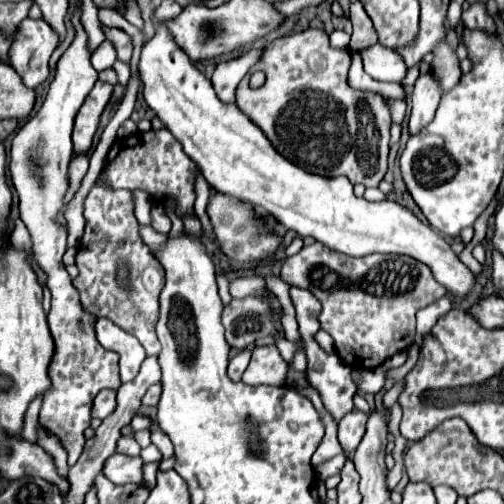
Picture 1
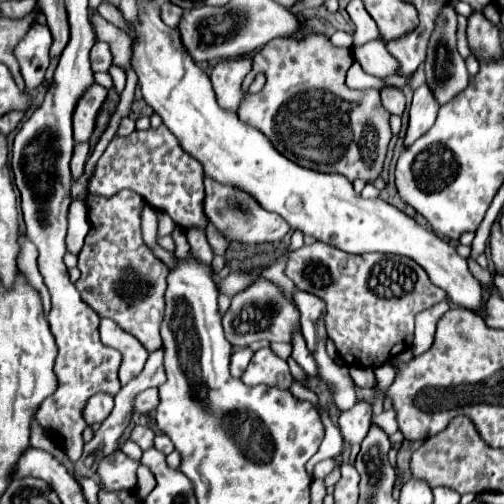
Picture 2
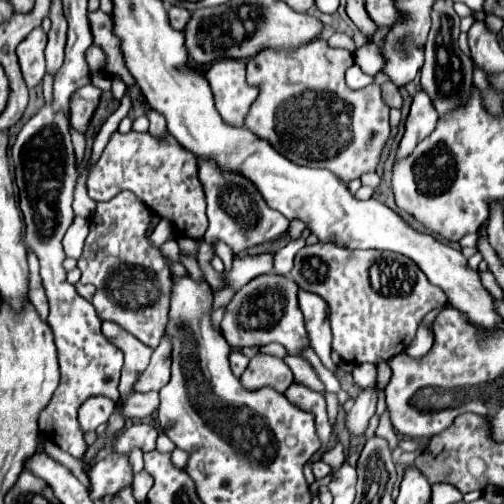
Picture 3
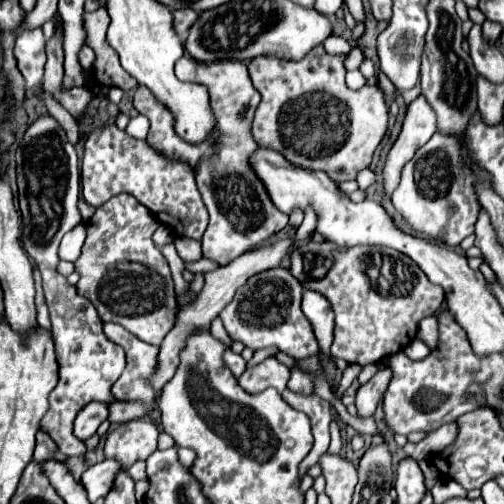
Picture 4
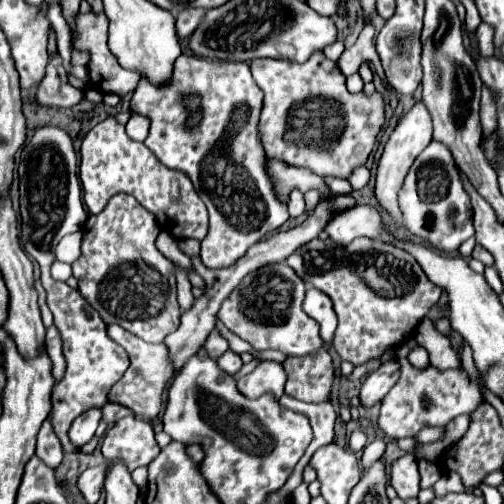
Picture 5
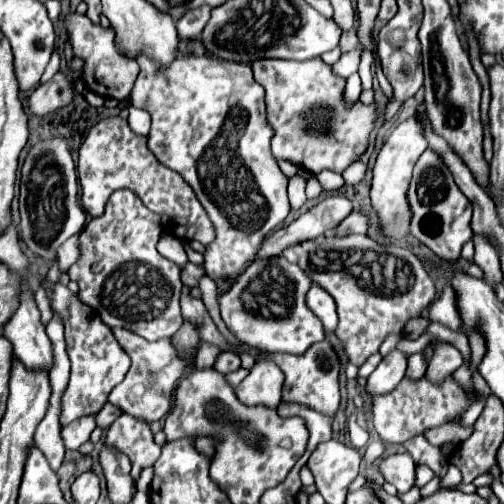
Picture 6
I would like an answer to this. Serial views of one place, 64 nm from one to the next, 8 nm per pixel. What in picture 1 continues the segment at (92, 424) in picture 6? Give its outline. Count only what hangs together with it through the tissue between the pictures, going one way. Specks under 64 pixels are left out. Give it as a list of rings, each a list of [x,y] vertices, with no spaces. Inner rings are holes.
[[[102,390],[96,398],[94,398],[94,406],[92,406],[92,418],[100,418],[104,420],[106,416],[110,416],[116,408],[116,390]]]

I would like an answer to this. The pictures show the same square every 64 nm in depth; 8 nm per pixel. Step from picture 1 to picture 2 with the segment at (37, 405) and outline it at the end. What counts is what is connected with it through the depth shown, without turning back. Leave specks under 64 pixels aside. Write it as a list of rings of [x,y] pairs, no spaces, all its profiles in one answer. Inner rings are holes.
[[[33,418],[31,425],[31,435],[30,435],[30,445],[35,448],[40,448],[50,452],[55,456],[60,463],[66,466],[69,471],[73,471],[75,468],[75,463],[71,462],[62,448],[58,448],[54,444],[53,440],[50,440],[50,437],[46,436],[43,428],[36,422]]]

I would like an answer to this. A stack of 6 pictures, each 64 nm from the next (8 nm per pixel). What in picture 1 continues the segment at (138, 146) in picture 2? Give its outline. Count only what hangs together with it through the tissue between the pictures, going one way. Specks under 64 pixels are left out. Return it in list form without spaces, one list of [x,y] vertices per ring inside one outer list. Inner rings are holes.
[[[148,130],[140,132],[138,144],[116,142],[104,162],[102,178],[112,188],[126,188],[126,190],[144,190],[156,200],[164,200],[166,196],[174,196],[178,200],[178,216],[194,212],[194,178],[196,178],[196,164],[182,152],[180,142],[168,130]]]

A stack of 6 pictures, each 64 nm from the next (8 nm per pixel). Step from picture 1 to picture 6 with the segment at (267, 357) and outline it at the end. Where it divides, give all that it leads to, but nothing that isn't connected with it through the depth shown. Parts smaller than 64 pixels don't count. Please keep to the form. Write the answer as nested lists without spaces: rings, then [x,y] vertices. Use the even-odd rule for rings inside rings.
[[[256,362],[250,374],[236,386],[236,396],[244,404],[268,404],[276,408],[282,400],[284,374],[276,362]]]

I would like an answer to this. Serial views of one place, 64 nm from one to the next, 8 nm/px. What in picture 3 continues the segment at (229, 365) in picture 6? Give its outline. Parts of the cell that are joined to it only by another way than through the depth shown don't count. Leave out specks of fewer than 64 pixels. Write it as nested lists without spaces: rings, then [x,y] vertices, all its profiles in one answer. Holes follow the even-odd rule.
[[[232,351],[232,354],[230,354],[230,366],[232,366],[232,372],[234,372],[234,376],[239,378],[247,368],[249,361],[250,359],[242,352]]]

